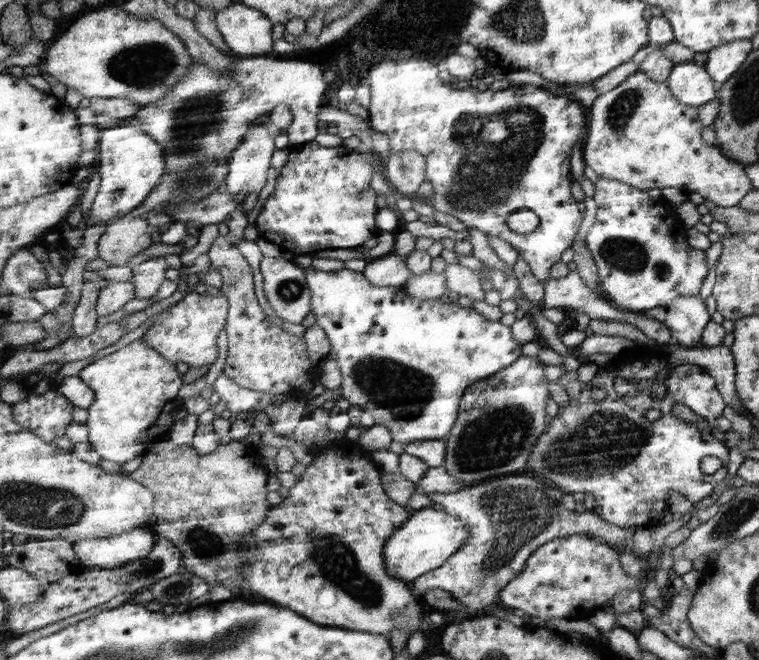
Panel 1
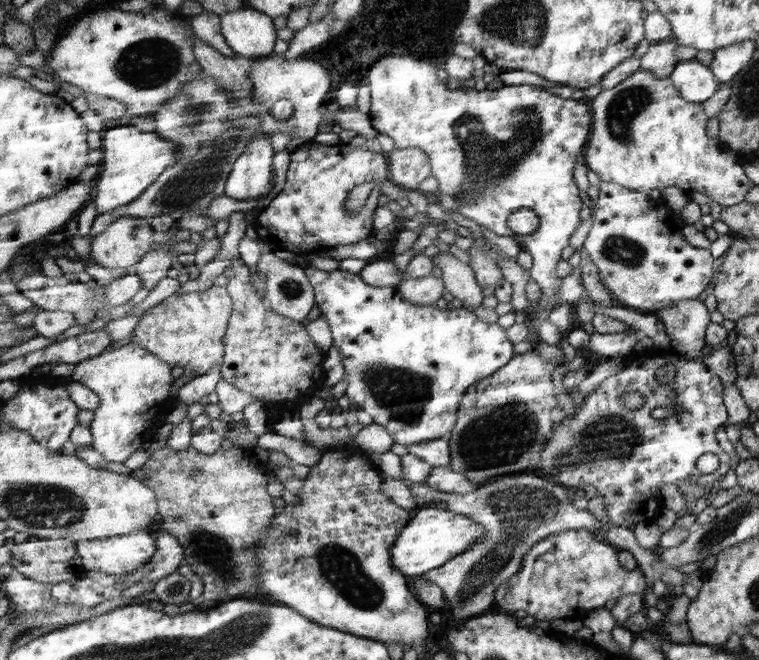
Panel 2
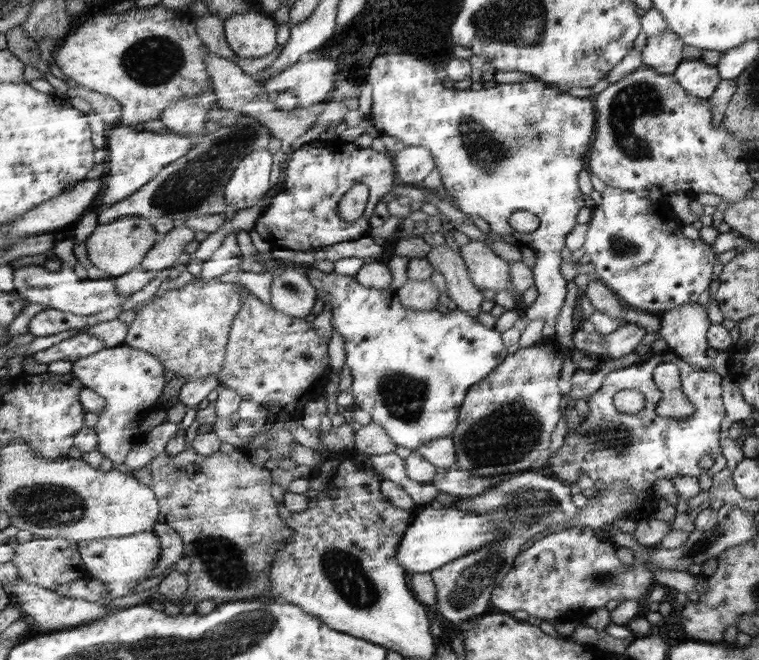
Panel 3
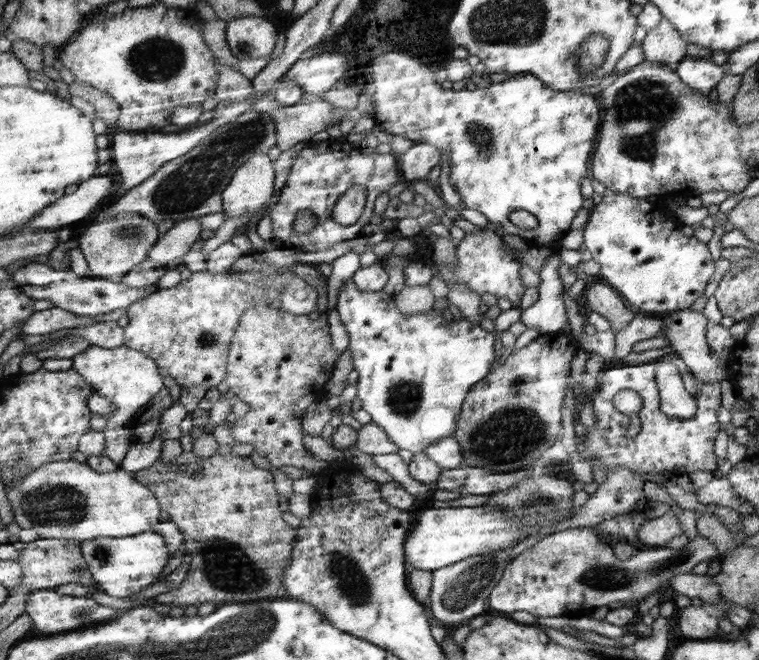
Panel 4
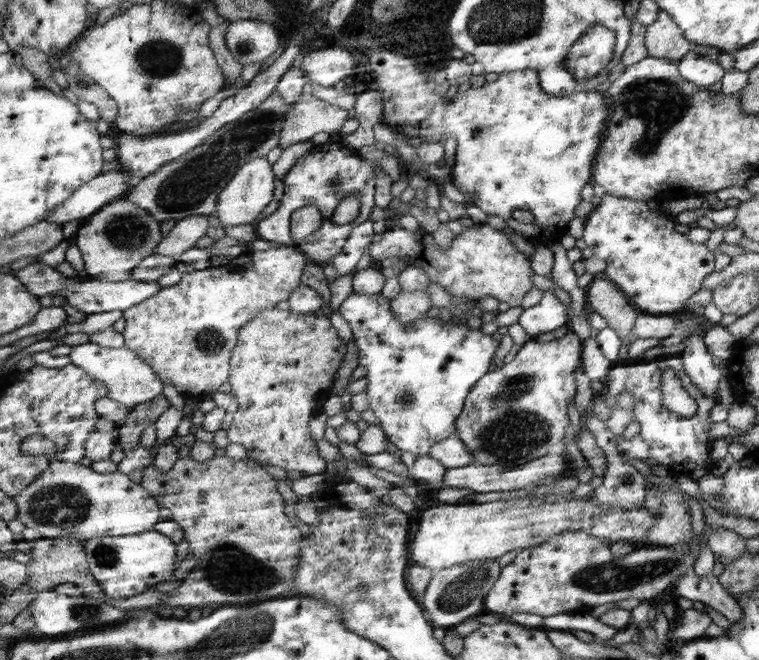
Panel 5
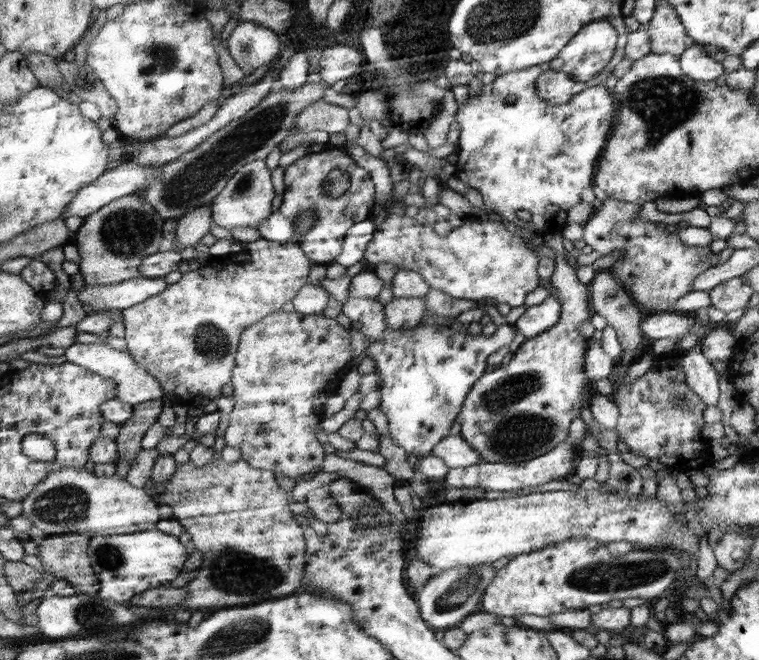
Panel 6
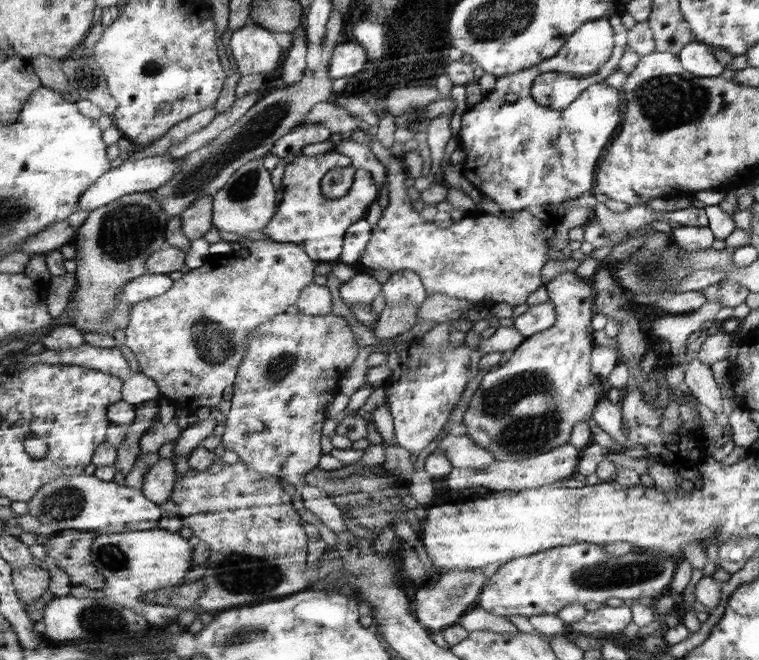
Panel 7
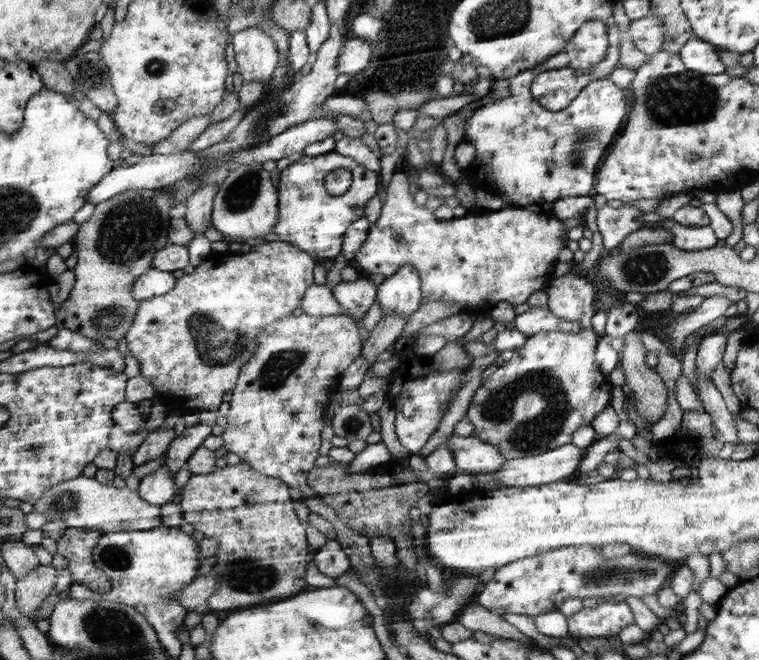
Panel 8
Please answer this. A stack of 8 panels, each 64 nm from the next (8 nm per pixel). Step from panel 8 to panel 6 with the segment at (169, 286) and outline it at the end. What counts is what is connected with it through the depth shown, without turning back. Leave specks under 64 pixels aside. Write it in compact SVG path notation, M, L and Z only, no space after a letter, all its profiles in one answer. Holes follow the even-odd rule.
M136 277L108 286L84 284L78 288L81 305L94 310L124 311L158 296L167 287L164 277Z

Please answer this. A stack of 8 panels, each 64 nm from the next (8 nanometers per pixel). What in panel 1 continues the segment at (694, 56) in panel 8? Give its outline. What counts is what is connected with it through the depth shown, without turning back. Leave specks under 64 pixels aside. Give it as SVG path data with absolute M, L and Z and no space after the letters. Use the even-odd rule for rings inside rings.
M694 60L675 64L666 81L682 104L701 107L718 96L716 81L704 66L699 66Z

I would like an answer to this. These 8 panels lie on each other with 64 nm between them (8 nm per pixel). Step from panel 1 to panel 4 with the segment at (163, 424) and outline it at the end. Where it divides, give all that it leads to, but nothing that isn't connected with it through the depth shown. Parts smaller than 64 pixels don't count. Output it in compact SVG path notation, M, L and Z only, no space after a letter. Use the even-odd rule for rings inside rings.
M92 345L71 359L72 367L94 386L95 392L110 400L115 406L111 414L106 416L107 425L102 434L107 438L104 455L120 465L131 445L137 442L137 437L133 436L134 432L129 432L129 420L134 418L139 408L148 404L150 399L164 388L164 382L160 378L160 367L147 353L124 345L118 348L100 348Z

